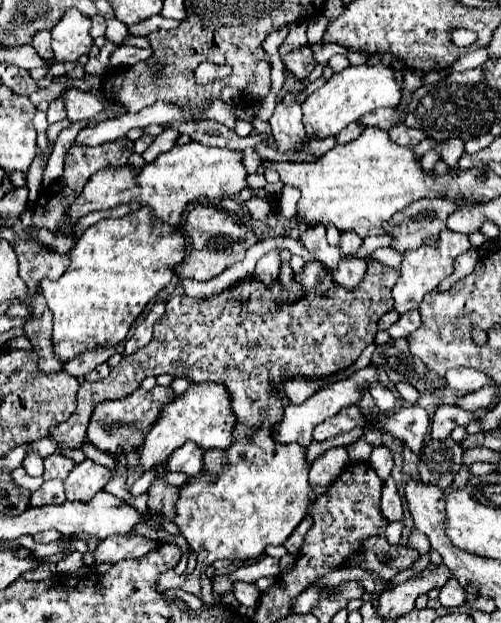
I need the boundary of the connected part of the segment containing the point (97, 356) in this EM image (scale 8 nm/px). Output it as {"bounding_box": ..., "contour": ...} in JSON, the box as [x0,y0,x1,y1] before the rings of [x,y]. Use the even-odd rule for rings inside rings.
{"bounding_box":[62,345,122,377],"contour":[[[122,345],[104,349],[104,351],[84,351],[76,359],[72,359],[68,363],[62,363],[62,369],[68,371],[70,375],[74,375],[74,377],[82,377],[82,375],[90,373],[96,365],[106,363],[112,353],[120,353],[120,351],[122,351]]]}

